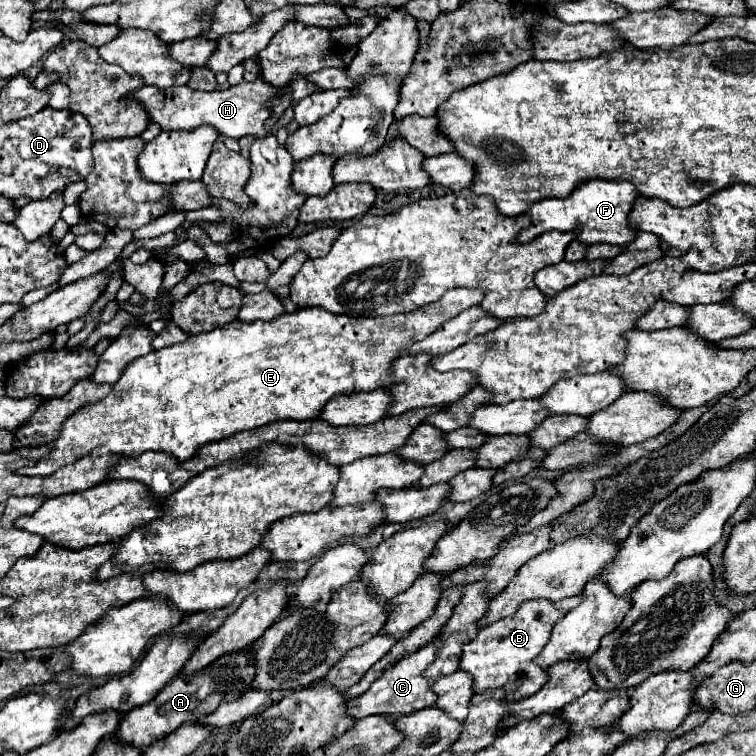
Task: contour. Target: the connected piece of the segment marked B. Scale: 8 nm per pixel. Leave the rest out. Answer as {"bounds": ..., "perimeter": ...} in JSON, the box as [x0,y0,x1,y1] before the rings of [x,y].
{"bounds":[459,600,567,700],"perimeter":[[[527,600],[523,602],[513,616],[497,620],[487,628],[481,628],[477,638],[463,646],[459,668],[473,674],[475,692],[483,692],[487,688],[503,688],[505,696],[511,700],[519,700],[537,692],[547,680],[547,668],[535,664],[535,658],[547,644],[553,626],[563,620],[567,612],[559,610],[551,600]]]}

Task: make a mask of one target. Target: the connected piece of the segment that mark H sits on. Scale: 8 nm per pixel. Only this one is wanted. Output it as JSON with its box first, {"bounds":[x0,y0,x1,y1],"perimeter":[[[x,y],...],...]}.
{"bounds":[131,80,283,138],"perimeter":[[[263,80],[255,82],[241,82],[227,90],[213,90],[213,92],[199,92],[191,90],[189,86],[171,86],[167,90],[143,86],[139,92],[131,94],[131,99],[142,103],[149,114],[149,120],[159,124],[161,130],[195,130],[201,124],[207,124],[217,130],[221,136],[241,138],[241,136],[265,136],[265,120],[269,118],[269,110],[263,108],[263,100],[267,96],[277,96],[283,92],[275,92]]]}

